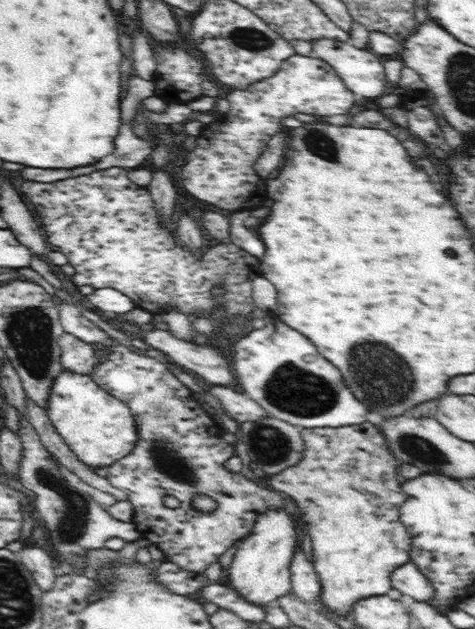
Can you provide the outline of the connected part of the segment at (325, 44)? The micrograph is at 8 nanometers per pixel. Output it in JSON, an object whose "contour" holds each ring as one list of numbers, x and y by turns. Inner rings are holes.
{"contour":[[330,38,316,39,311,42,312,55,318,56,324,62,327,62,336,74,344,81,350,92,353,92,359,98,376,98,386,94,390,89,386,87,386,75,384,74,383,62,380,62,378,55,358,49,350,42,334,41]]}

